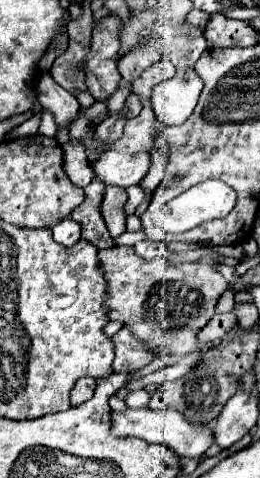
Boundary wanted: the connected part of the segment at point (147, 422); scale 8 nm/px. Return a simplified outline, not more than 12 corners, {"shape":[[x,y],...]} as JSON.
{"shape":[[177,410],[113,412],[113,434],[201,458],[215,444],[211,426]]}

